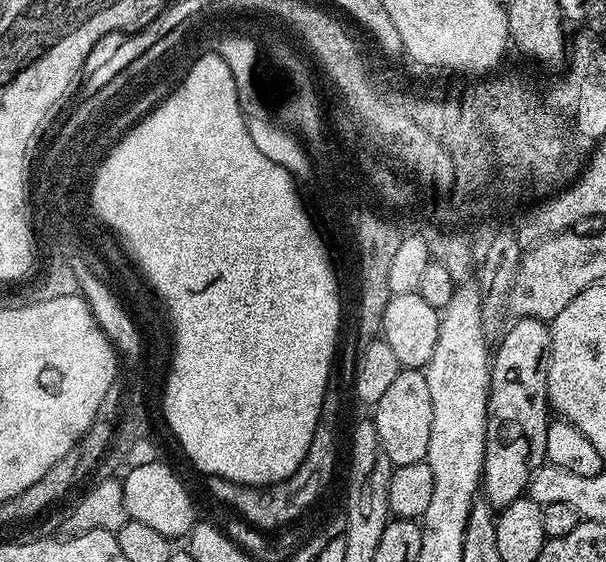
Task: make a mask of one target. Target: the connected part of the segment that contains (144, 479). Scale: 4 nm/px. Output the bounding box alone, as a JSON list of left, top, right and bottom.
[122,461,198,541]

